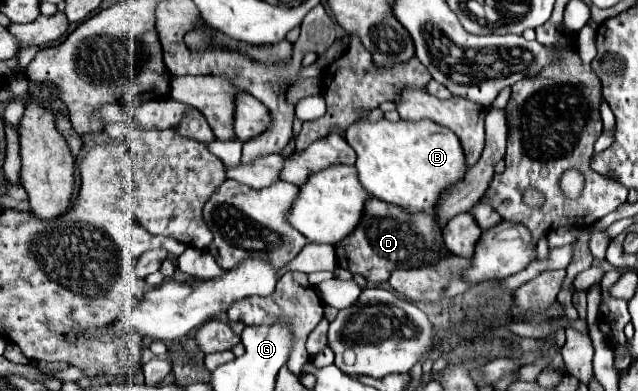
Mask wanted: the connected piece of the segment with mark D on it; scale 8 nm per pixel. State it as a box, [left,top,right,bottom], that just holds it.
[335,198,439,282]

